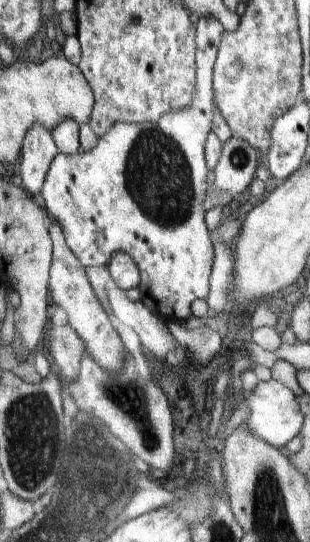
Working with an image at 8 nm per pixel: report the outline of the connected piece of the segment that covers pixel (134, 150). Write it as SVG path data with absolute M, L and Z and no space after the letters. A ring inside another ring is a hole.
M204 16L198 20L196 30L196 83L188 108L180 108L164 114L156 123L131 124L116 122L112 128L97 138L90 152L76 154L58 152L48 170L39 201L46 213L57 222L70 251L82 267L107 266L114 252L126 252L132 256L140 272L138 290L154 307L148 310L160 316L162 321L187 320L192 314L191 304L196 299L206 301L209 296L209 278L214 266L214 244L205 222L203 208L208 194L208 174L204 148L212 130L215 99L213 67L220 47L224 28L218 20Z

